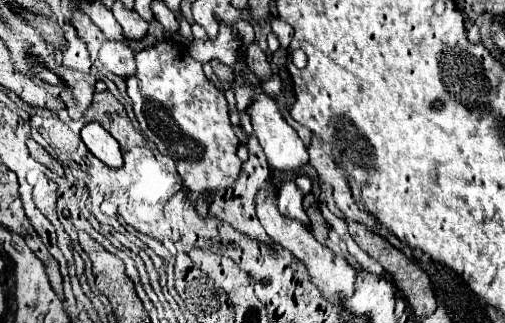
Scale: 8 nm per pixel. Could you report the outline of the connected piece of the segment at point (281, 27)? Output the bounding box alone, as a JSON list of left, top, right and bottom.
[271,18,293,48]

